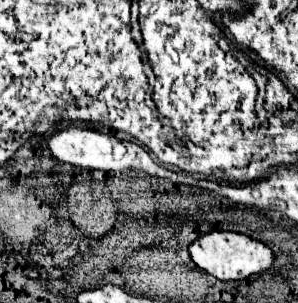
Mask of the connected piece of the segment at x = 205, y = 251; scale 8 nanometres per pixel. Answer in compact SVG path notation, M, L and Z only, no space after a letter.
M212 231L212 233L202 235L200 239L196 239L190 245L190 257L200 269L204 269L206 273L210 273L222 281L246 279L246 277L250 277L254 273L262 273L274 265L274 253L266 243L256 241L242 233L232 233L232 231Z

